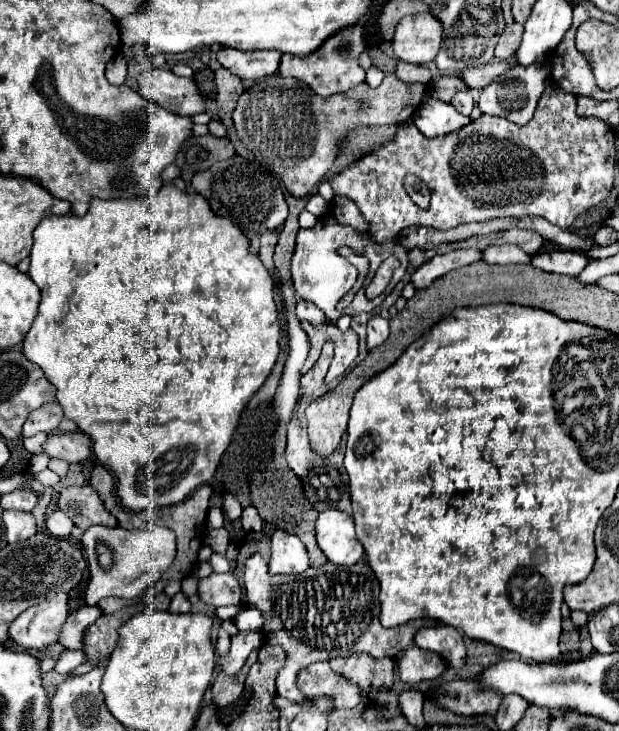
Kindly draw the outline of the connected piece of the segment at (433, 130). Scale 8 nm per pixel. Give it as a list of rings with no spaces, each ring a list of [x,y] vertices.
[[[425,99],[413,113],[413,121],[417,125],[417,129],[427,137],[441,137],[445,133],[457,131],[459,127],[465,127],[467,123],[471,123],[469,117],[461,115],[451,103],[439,101],[439,99]]]

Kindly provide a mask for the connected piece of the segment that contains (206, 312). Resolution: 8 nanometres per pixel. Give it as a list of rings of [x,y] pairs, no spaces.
[[[161,187],[157,195],[145,199],[91,199],[85,217],[51,215],[37,225],[33,233],[29,277],[41,289],[41,303],[37,317],[23,339],[23,355],[43,369],[49,383],[57,389],[57,401],[63,407],[65,417],[75,421],[79,431],[91,439],[93,455],[115,475],[115,495],[121,505],[129,511],[145,511],[185,501],[199,485],[215,475],[243,409],[261,389],[279,357],[281,327],[273,299],[273,279],[261,259],[249,251],[249,239],[229,219],[215,215],[201,195],[187,195],[177,187]]]

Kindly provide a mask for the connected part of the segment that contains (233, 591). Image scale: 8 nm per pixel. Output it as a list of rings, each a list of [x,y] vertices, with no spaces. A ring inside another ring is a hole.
[[[211,573],[209,577],[199,581],[199,597],[211,605],[239,605],[241,603],[241,587],[231,573]]]

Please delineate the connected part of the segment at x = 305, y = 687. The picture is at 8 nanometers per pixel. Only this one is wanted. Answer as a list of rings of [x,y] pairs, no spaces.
[[[327,661],[313,663],[311,667],[299,671],[297,687],[307,699],[329,697],[337,709],[355,707],[363,701],[361,691],[341,675],[333,673]]]

